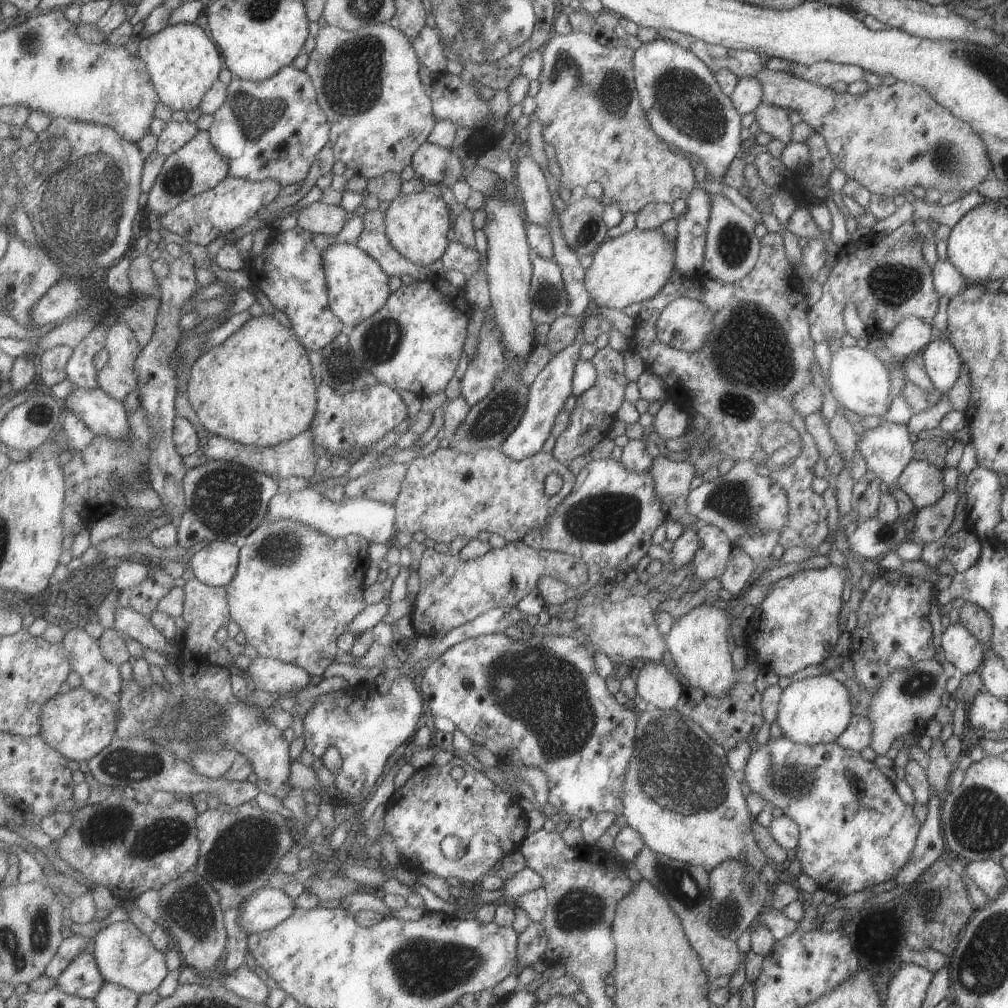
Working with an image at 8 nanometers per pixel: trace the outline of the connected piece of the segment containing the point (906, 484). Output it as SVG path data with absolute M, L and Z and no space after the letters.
M909 461L895 484L907 494L915 510L933 504L945 492L942 470L927 461Z

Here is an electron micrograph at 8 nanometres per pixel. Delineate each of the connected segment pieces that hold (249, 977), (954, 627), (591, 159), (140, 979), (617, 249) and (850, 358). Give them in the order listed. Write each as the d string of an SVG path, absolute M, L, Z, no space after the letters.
M245 965L233 971L233 974L225 974L219 977L220 981L229 989L238 994L240 997L250 1001L265 1005L269 1000L269 986L265 984L263 978L259 978L253 970Z
M960 622L950 623L942 630L941 648L944 659L951 662L963 675L975 673L982 663L981 644Z
M572 30L566 35L554 32L552 39L545 45L543 51L540 53L544 58L544 67L541 78L539 78L539 91L535 96L538 102L538 109L535 113L541 122L541 132L544 142L554 147L556 154L554 160L558 162L563 172L561 178L561 182L563 182L562 185L569 189L575 188L575 186L582 186L584 188L589 182L598 182L602 188L601 203L604 208L609 205L615 205L623 214L627 214L627 212L635 214L638 210L641 210L641 207L645 206L645 204L653 204L656 202L667 202L671 204L677 198L685 200L695 187L694 170L689 165L687 158L684 154L680 155L679 153L671 152L671 150L669 150L670 146L664 140L661 140L650 127L647 115L640 105L639 93L636 91L635 73L632 67L633 51L633 49L625 47L623 44L617 47L602 45L596 38L581 31Z
M131 920L111 923L94 937L94 954L107 983L120 984L141 994L157 992L170 973L165 953Z
M659 227L639 230L632 228L630 231L616 236L608 241L603 241L592 254L593 261L588 269L584 270L584 285L590 299L602 310L603 307L611 309L623 309L633 302L643 302L657 294L669 278L669 273L674 269L676 258L675 243L662 235Z
M840 346L837 352L831 354L828 368L828 384L830 393L841 402L847 410L867 419L877 421L885 414L891 403L889 397L889 373L885 369L885 363L879 360L875 354L866 348Z

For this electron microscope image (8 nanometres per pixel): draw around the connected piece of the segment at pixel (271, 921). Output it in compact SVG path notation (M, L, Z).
M265 887L257 889L244 900L240 912L240 925L251 936L254 932L273 930L291 918L298 909L297 902L283 889Z

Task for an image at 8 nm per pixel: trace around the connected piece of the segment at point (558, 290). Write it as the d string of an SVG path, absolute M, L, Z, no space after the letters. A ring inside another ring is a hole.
M532 251L534 275L531 296L534 302L535 324L552 322L570 310L570 298L561 265L553 259L546 259Z

